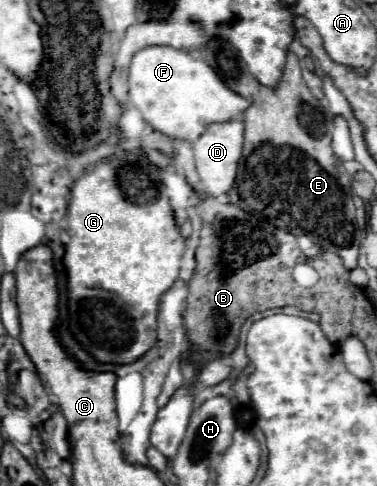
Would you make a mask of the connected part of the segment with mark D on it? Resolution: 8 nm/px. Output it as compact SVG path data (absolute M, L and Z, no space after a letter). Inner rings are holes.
M244 114L240 118L232 118L232 122L226 124L210 124L206 132L194 142L194 162L196 170L202 182L202 188L210 196L220 196L226 194L234 180L236 180L236 170L238 162L242 162L244 156L243 142L246 124L244 124Z

